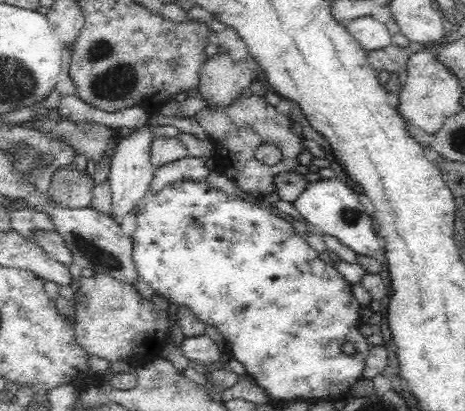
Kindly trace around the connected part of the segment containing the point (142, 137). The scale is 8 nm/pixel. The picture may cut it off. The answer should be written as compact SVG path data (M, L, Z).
M149 124L133 129L128 136L119 138L108 173L108 181L113 194L112 219L117 223L121 222L128 212L133 211L149 193L150 182L156 169L150 161L151 143L154 142L155 137Z

